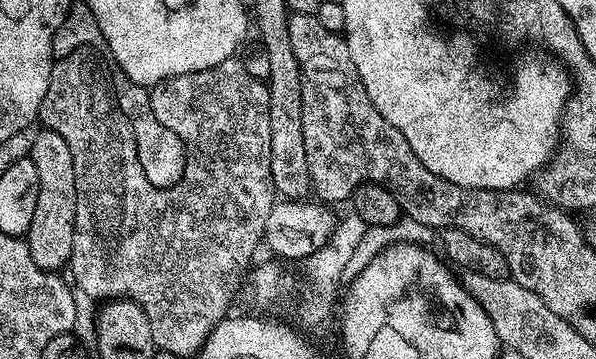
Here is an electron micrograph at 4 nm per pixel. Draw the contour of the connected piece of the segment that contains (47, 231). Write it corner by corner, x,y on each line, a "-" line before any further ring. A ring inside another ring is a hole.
45,128
33,135
28,157
36,164
40,176
40,196
36,196
36,212
28,228
25,240
32,252
32,260
45,270
61,271
74,255
74,233
76,232
76,168
72,164
72,148
64,141
60,132

